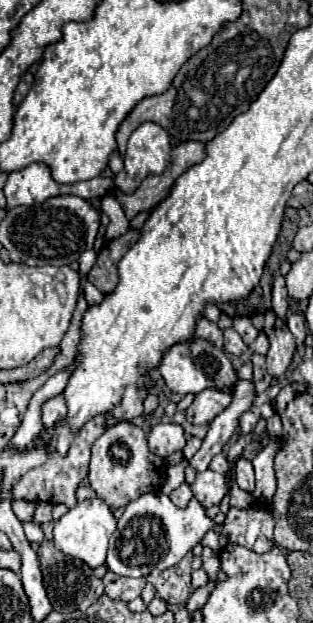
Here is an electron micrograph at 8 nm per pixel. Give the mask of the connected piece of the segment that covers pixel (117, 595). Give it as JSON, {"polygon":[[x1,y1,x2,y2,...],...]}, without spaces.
{"polygon":[[110,570,106,572,104,580,104,594,112,600,122,600,122,602,130,602,134,598,140,596,146,580,144,578,128,578,128,576,118,576,112,574]]}

